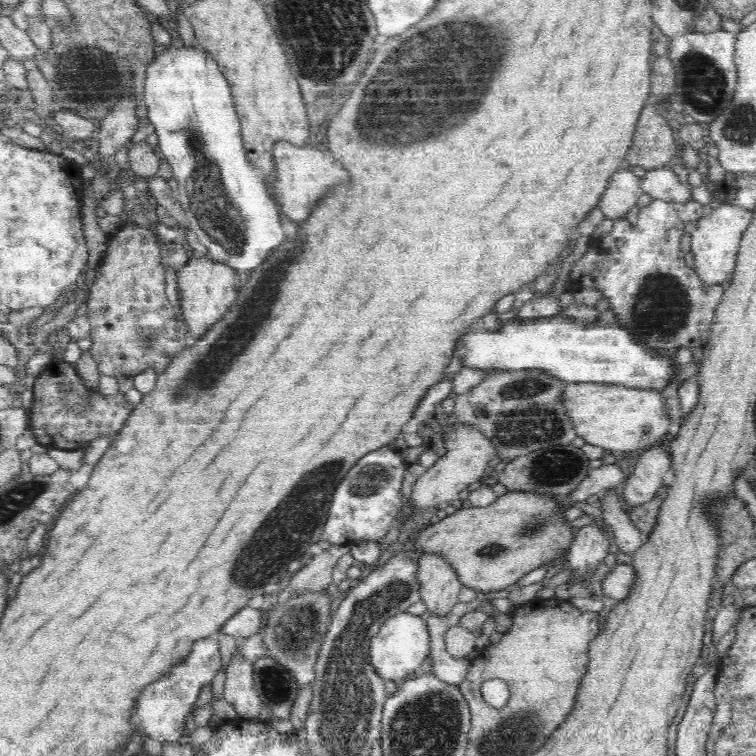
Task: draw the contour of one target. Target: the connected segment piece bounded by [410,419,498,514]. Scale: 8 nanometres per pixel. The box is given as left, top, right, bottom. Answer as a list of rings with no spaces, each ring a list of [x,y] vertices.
[[[456,419],[446,425],[443,430],[447,453],[440,456],[432,467],[417,478],[411,492],[413,506],[420,510],[420,514],[422,510],[430,512],[430,508],[458,503],[458,494],[472,482],[480,481],[482,476],[485,477],[498,456],[496,446],[491,439],[472,423],[462,423]]]

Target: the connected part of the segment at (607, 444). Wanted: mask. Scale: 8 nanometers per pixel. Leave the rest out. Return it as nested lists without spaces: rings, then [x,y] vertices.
[[[567,383],[566,388],[564,388],[564,394],[562,394],[562,402],[564,402],[565,416],[569,418],[569,424],[572,424],[573,428],[576,429],[578,436],[584,438],[585,442],[592,444],[594,446],[600,446],[603,449],[608,449],[609,451],[619,450],[620,452],[626,452],[630,454],[631,457],[636,455],[642,450],[648,450],[650,446],[656,446],[656,444],[668,444],[671,439],[668,430],[670,430],[670,416],[666,411],[666,402],[664,402],[664,396],[656,390],[652,389],[632,389],[628,386],[622,385],[606,385],[597,383]]]

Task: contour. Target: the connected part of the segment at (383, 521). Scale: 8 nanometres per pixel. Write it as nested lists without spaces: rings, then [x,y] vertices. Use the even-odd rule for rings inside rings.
[[[378,448],[364,454],[332,496],[322,538],[333,545],[348,547],[357,540],[379,541],[386,536],[392,520],[398,518],[398,512],[406,510],[406,502],[402,502],[404,472],[406,462],[400,452],[394,452],[390,448]]]

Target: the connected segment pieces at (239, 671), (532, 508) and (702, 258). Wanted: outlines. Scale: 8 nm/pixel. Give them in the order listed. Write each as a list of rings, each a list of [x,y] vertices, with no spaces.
[[[237,651],[233,655],[227,667],[223,698],[234,706],[237,718],[249,720],[258,717],[263,707],[254,685],[254,663],[248,662],[243,655],[237,655]]]
[[[508,491],[490,506],[460,508],[419,533],[416,548],[448,561],[462,586],[480,593],[502,590],[548,562],[566,557],[574,528],[564,518],[558,496]]]
[[[721,203],[716,209],[708,215],[704,215],[697,220],[697,227],[691,232],[691,253],[694,255],[694,267],[696,273],[705,282],[706,285],[727,285],[733,279],[737,255],[740,248],[740,242],[744,236],[744,231],[752,222],[753,211],[746,210],[727,203]]]

